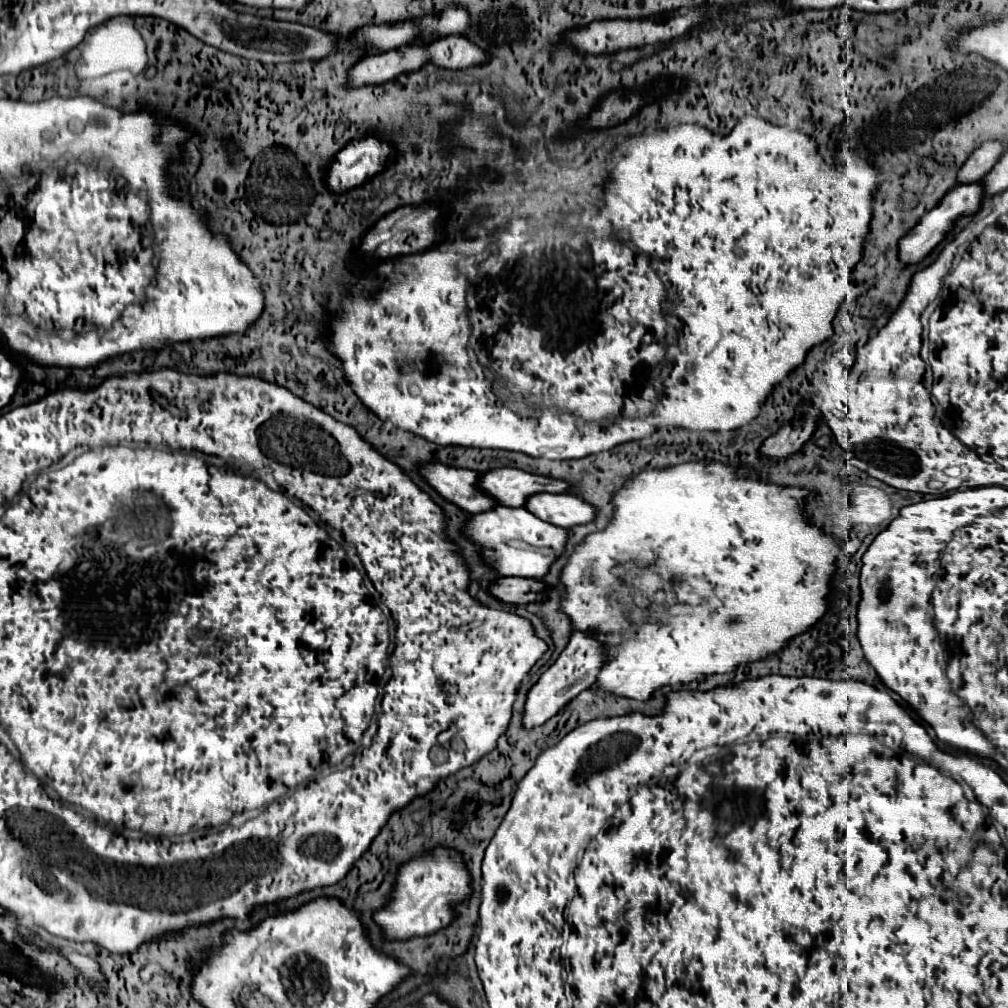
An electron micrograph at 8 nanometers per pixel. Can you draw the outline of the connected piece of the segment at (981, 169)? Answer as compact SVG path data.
M986 141L982 143L970 157L968 161L962 165L962 169L958 171L958 179L956 185L970 185L970 183L978 183L998 161L998 157L1004 153L1006 145L998 143L998 141Z

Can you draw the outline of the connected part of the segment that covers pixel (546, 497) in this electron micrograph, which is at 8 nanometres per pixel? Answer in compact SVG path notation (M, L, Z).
M568 493L530 495L530 499L526 499L526 509L534 513L538 519L564 529L588 523L596 515L590 503L582 503L582 499Z

